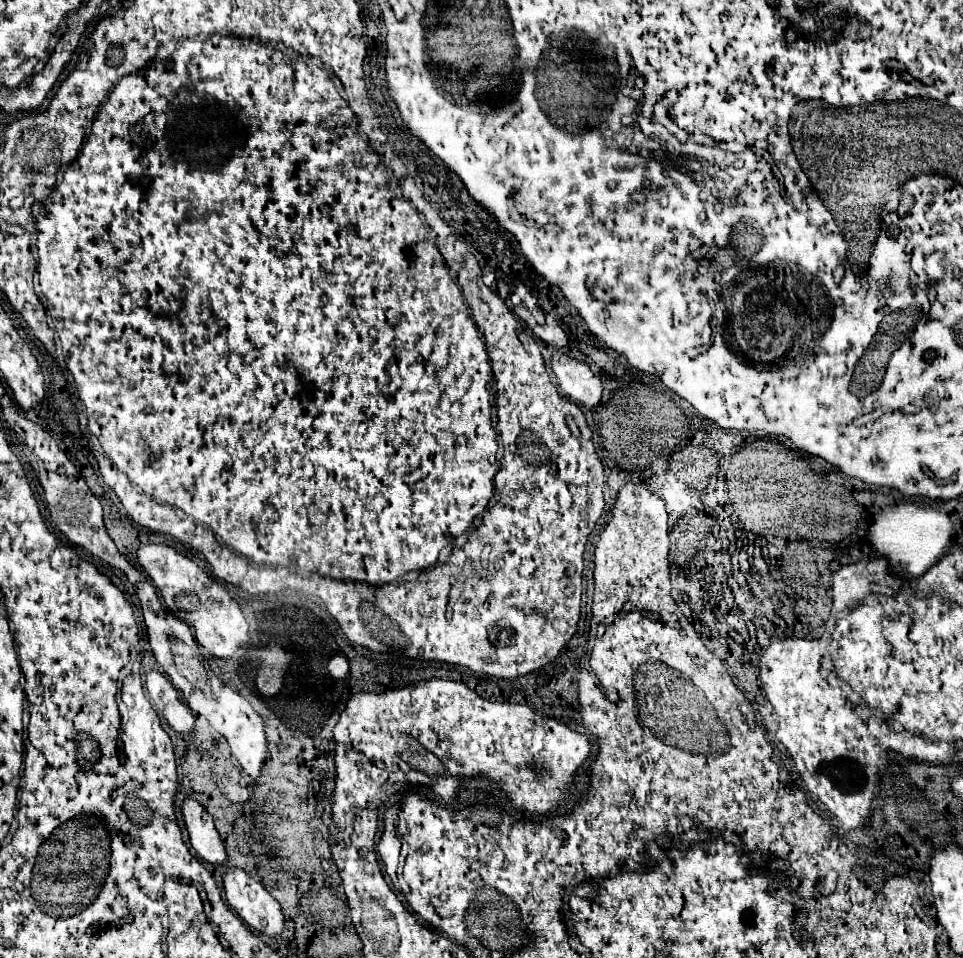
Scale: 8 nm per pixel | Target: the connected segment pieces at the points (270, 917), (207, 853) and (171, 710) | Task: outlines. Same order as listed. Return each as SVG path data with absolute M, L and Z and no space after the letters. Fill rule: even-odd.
M226 867L222 873L228 905L256 931L278 937L284 929L284 915L278 901L252 879L244 869Z
M184 799L182 817L184 817L186 831L190 835L190 845L196 849L196 853L204 861L222 867L226 861L226 849L214 827L212 815L198 801Z
M160 671L146 673L146 691L158 715L164 717L174 731L190 733L194 727L194 715L180 701L178 689Z

